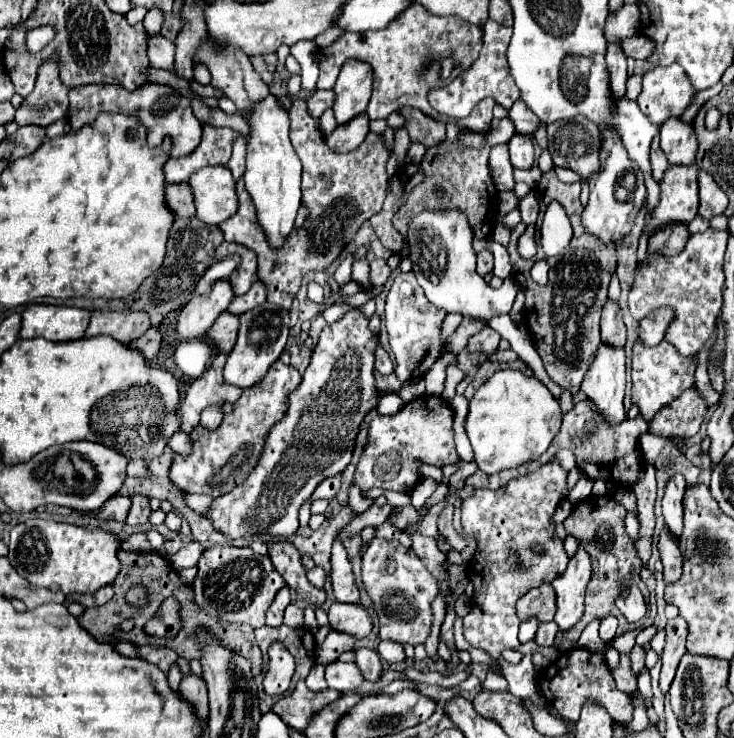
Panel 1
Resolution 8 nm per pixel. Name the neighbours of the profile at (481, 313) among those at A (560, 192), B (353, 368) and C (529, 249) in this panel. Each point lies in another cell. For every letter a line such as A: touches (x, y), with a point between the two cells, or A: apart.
A: touches (517, 282)
B: apart
C: apart

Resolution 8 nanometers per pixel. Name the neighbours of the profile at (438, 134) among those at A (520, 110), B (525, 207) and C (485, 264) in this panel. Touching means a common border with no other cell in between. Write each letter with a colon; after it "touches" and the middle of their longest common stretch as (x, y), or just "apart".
A: apart
B: apart
C: apart

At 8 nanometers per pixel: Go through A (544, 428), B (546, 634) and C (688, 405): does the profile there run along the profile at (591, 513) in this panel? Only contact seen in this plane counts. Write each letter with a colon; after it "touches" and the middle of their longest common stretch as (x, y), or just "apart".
A: apart
B: touches (554, 637)
C: apart

